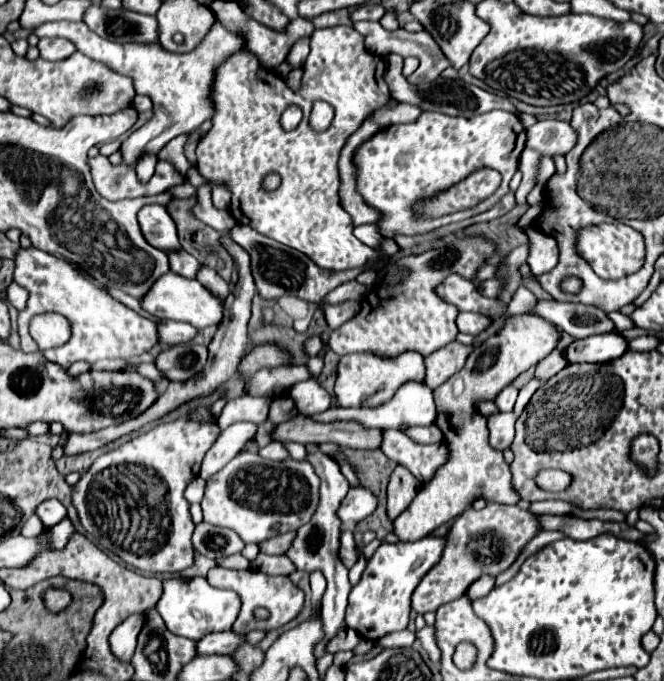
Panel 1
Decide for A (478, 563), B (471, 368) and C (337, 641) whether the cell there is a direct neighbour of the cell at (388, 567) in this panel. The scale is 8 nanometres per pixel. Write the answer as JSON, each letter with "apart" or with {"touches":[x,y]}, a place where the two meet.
{"A":{"touches":[427,573]},"B":{"touches":[414,541]},"C":{"touches":[353,629]}}

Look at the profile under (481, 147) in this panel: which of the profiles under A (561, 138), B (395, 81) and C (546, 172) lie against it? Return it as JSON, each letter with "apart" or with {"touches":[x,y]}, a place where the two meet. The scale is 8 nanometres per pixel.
{"A":{"touches":[525,139]},"B":{"touches":[470,116]},"C":"apart"}

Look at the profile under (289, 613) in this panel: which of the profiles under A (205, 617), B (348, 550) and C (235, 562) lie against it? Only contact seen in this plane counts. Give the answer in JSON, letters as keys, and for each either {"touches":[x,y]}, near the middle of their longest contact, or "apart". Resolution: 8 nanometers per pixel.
{"A":{"touches":[232,591]},"B":"apart","C":{"touches":[232,569]}}

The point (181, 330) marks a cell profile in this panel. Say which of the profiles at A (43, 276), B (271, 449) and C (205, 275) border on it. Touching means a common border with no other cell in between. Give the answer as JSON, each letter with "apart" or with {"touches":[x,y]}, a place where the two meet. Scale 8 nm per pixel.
{"A":{"touches":[157,334]},"B":"apart","C":"apart"}

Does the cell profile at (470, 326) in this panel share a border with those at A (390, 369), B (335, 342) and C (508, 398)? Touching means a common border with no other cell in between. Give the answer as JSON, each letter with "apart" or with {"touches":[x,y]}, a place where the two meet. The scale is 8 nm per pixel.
{"A":"apart","B":{"touches":[456,324]},"C":"apart"}

